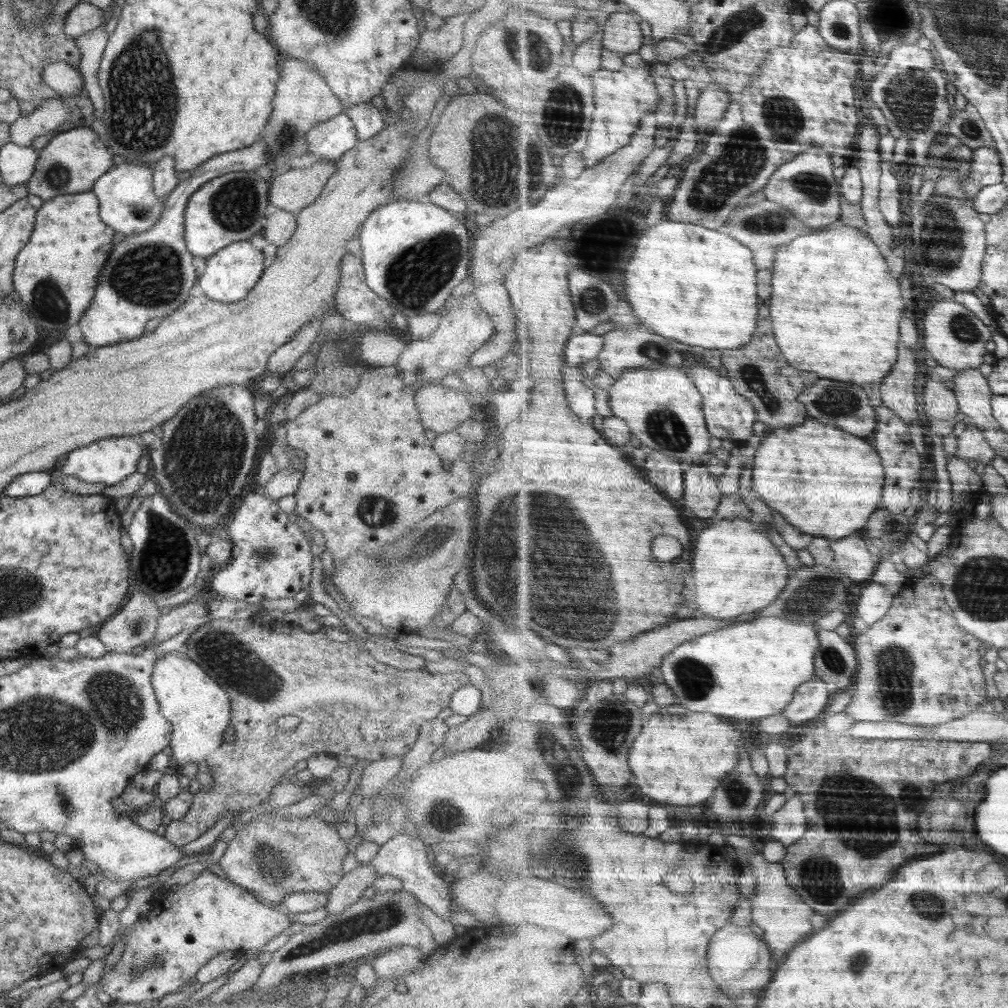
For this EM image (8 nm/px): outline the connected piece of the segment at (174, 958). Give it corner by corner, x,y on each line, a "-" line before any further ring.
204,869
194,880
179,887
170,895
171,899
153,901
153,907
140,921
133,924
128,935
121,937
125,942
124,952
120,960
111,970
104,973
99,986
107,992
117,1004
149,1005
160,1001
166,994
174,994
194,981
198,970
212,958
235,950
255,951
268,944
270,940
282,933
287,933
292,924
298,922
310,926
320,922
328,915
328,908
320,908
312,912
294,913
280,908
266,906
259,902
248,890
232,881
220,878
211,870

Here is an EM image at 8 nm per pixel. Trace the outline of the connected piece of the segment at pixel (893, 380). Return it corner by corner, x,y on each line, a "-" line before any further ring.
900,344
900,360
892,374
880,383
884,404
896,411
902,420
910,426
920,416
918,396
916,396
916,378
918,378
917,351
919,348
908,348

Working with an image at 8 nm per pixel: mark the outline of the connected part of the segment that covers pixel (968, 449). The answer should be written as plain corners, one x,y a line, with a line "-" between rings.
969,424
959,438
960,449
955,454
958,458
975,460
987,466
998,454
984,432
974,424

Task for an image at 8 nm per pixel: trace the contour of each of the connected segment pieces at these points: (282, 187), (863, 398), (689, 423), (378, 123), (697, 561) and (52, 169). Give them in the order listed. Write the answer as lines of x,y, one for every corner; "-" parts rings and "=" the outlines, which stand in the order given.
313,160
306,168
276,174
269,180
269,203
295,214
307,208
320,197
330,176
336,172
337,161
=
822,378
799,396
799,400
807,405
810,414
820,422
840,426
846,432
856,436
870,436
879,428
879,413
870,398
871,389
860,384
840,379
=
682,368
628,369
618,377
609,391
615,415
624,420
628,418
628,424
634,430
634,436
640,438
646,446
658,452
664,452
668,456
676,456
678,460
688,463
694,462
696,456
702,456
710,450
713,434
708,432
709,426
706,424
705,398
703,394
700,394
694,380
=
371,102
356,104
345,110
346,115
352,119
360,141
370,140
380,130
384,130
386,120
=
740,516
722,521
717,520
698,536
696,552
692,558
692,564
694,564
692,576
694,576
694,592
696,594
694,594
694,598
688,598
686,606
690,606
690,608
698,606
698,612
724,620
724,618
736,618
742,614
752,614
756,610
765,609
780,598
788,586
794,570
770,540
767,528
764,530
763,525
757,520
754,524
754,520
740,518
=
89,128
62,130
38,151
38,160
25,188
27,194
48,201
56,196
90,192
94,183
112,166
112,153
96,132

